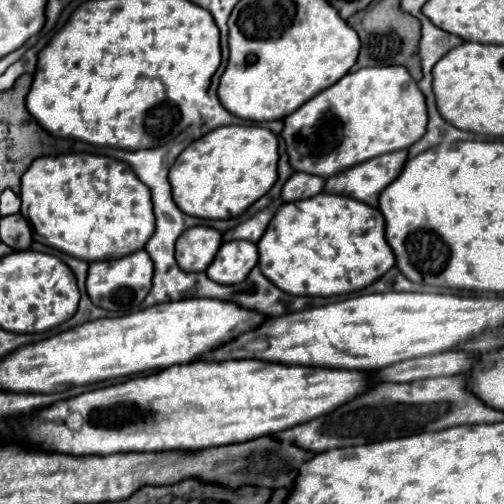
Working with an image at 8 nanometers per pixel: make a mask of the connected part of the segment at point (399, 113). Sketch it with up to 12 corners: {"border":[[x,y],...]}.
{"border":[[364,67],[288,115],[294,171],[326,179],[424,135],[406,67]]}

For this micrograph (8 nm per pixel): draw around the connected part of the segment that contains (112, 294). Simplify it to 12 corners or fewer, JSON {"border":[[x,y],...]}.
{"border":[[146,251],[90,263],[94,305],[126,315],[150,291]]}

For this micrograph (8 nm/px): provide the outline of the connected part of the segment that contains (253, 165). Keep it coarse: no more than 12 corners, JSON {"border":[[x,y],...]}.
{"border":[[218,127],[168,177],[202,219],[238,217],[276,183],[278,139]]}

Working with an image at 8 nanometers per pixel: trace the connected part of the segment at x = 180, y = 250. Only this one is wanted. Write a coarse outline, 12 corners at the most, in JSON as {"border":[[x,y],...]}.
{"border":[[190,227],[176,241],[184,271],[206,271],[222,245],[214,227]]}

